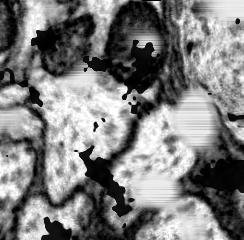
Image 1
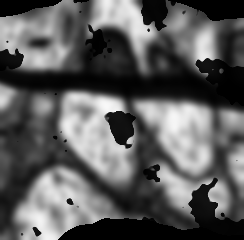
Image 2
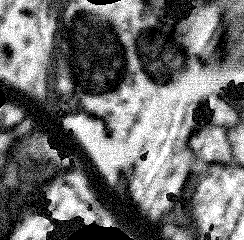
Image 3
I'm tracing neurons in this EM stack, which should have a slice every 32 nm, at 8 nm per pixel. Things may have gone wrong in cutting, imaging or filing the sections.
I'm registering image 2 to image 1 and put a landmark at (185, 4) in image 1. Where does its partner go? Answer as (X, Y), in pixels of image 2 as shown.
(56, 39)

